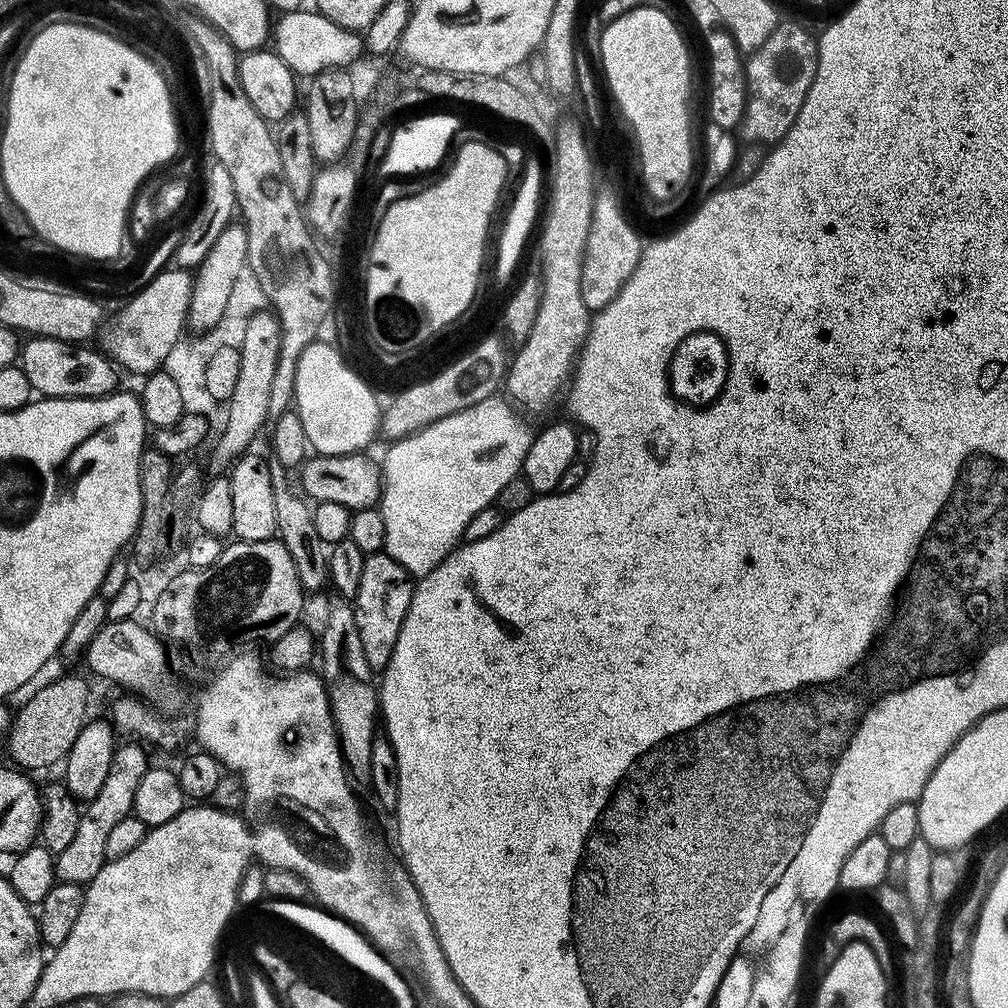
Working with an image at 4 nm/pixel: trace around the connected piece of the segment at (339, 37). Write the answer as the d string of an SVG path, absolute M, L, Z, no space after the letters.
M315 10L285 12L275 21L270 37L277 56L300 78L317 76L327 68L348 68L364 52L361 33L351 32Z

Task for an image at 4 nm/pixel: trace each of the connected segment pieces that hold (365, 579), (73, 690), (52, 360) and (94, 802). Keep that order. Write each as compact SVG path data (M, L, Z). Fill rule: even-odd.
M386 552L369 553L363 562L362 581L353 603L358 634L362 639L366 660L373 671L380 672L393 656L398 634L404 625L415 585L401 564Z
M64 676L38 689L15 713L13 724L6 737L8 750L17 767L30 770L44 770L57 761L63 761L78 734L85 726L88 716L88 686L78 676Z
M32 336L29 341L19 353L18 367L26 374L33 393L58 401L65 398L90 400L108 396L121 387L121 373L103 351L88 348L92 346L67 344L65 340L55 340L49 336Z
M124 742L117 747L113 761L110 762L110 770L107 771L106 782L98 794L83 805L74 839L70 842L70 846L66 846L66 850L62 850L56 856L57 881L65 880L87 886L96 877L98 870L102 870L102 866L108 860L106 854L108 835L112 833L112 827L117 822L122 822L122 818L132 815L134 794L150 767L150 760L144 751L146 751L145 745L140 742Z

